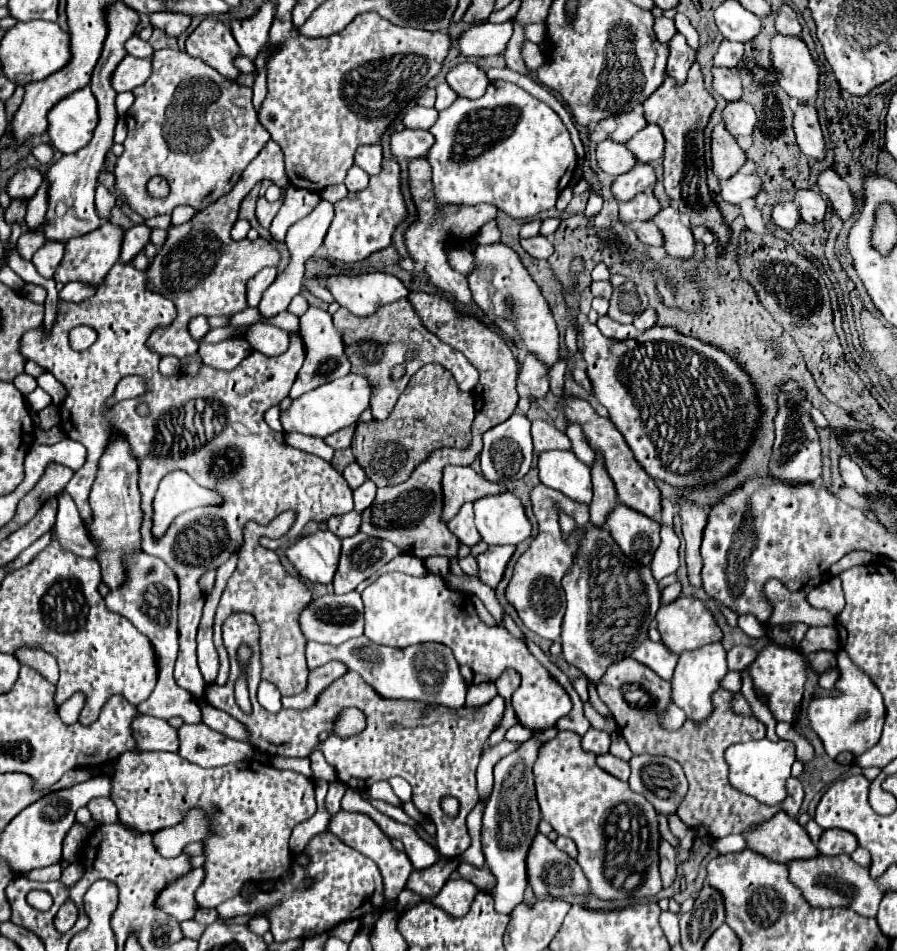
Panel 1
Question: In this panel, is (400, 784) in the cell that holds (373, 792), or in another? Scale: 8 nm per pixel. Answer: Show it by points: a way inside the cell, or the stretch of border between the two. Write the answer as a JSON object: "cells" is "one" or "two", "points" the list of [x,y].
{"cells":"two","points":[[387,780],[387,782],[390,784],[390,787],[392,788],[392,791],[396,794],[396,797],[398,797],[398,799],[403,804]]}

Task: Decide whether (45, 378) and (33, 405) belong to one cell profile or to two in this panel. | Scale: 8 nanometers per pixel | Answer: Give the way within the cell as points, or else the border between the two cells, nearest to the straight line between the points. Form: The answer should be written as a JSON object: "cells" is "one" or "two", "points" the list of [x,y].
{"cells":"two","points":[[39,386],[44,391],[46,391],[46,393],[49,393],[52,396],[53,403]]}

